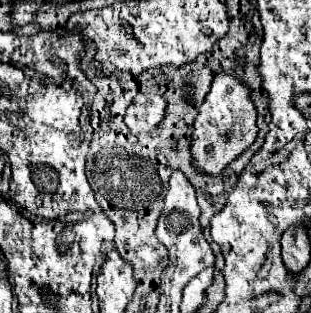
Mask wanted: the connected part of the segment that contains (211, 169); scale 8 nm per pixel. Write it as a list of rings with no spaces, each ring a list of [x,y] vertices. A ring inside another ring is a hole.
[[[226,73],[214,77],[212,88],[200,106],[200,114],[196,116],[192,132],[192,156],[196,168],[206,174],[220,174],[254,142],[256,132],[256,108],[250,100],[250,88]]]

